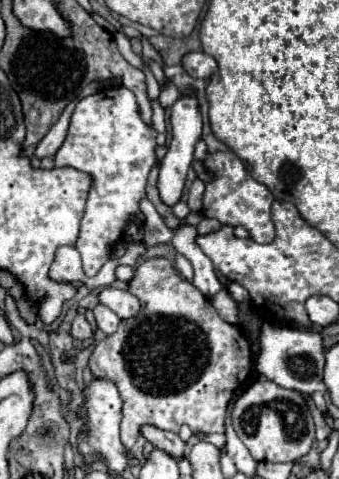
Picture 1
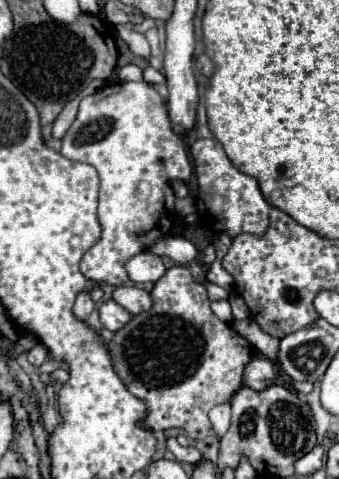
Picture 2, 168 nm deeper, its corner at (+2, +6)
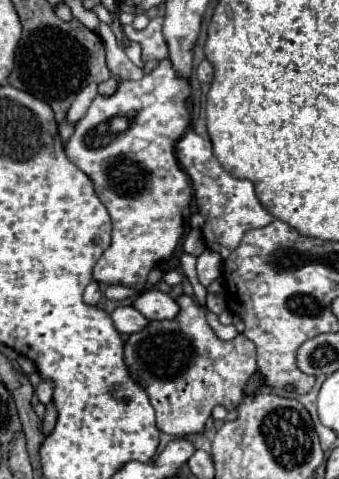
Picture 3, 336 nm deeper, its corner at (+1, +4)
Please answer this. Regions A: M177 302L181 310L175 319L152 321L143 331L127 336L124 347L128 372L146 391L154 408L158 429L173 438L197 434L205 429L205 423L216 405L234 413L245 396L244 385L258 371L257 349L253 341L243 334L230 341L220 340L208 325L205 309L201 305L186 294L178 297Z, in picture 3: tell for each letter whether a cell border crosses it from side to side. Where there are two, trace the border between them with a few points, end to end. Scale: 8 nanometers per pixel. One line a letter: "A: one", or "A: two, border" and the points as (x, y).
A: one

